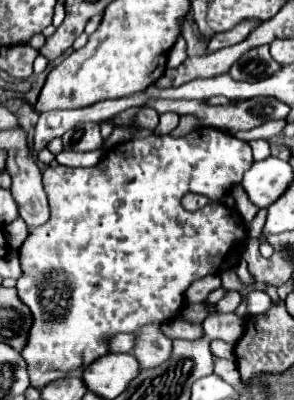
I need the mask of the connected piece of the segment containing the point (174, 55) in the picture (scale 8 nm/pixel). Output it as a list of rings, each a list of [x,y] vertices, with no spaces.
[[[180,35],[176,44],[168,53],[167,67],[176,68],[187,58],[187,46],[184,38]]]

